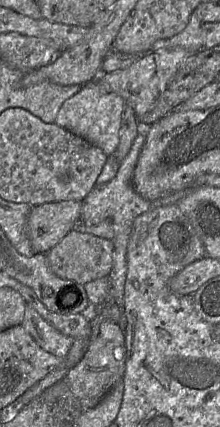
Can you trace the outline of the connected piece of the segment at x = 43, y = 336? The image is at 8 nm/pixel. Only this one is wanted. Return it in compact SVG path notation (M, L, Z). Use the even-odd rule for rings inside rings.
M26 306L20 324L44 351L64 358L68 353L73 339L62 334L30 306Z

